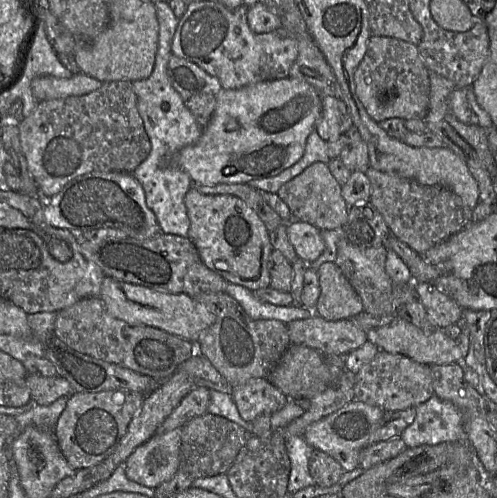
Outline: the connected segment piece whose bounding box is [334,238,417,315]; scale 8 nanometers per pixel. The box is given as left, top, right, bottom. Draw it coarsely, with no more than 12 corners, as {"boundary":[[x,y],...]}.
{"boundary":[[343,238],[334,263],[373,315],[417,299],[414,284],[385,271],[386,244]]}

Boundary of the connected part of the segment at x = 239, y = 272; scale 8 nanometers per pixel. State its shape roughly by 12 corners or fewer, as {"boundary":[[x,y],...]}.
{"boundary":[[232,195],[185,196],[188,238],[228,283],[270,287],[269,233]]}

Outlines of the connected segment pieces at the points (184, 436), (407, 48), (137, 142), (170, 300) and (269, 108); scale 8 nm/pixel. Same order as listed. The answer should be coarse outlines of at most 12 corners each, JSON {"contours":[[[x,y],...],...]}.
{"contours":[[[210,413],[181,428],[178,472],[226,473],[253,436]],[[371,35],[354,72],[377,123],[423,120],[428,73],[416,45]],[[132,82],[45,100],[18,125],[48,200],[133,171],[151,143]],[[105,276],[98,295],[132,326],[197,343],[214,315],[187,294]],[[293,77],[222,88],[167,158],[198,185],[301,159],[321,100]]]}

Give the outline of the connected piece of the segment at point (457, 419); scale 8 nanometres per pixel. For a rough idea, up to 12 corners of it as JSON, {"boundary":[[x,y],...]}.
{"boundary":[[433,394],[400,437],[407,448],[466,441],[462,413]]}

